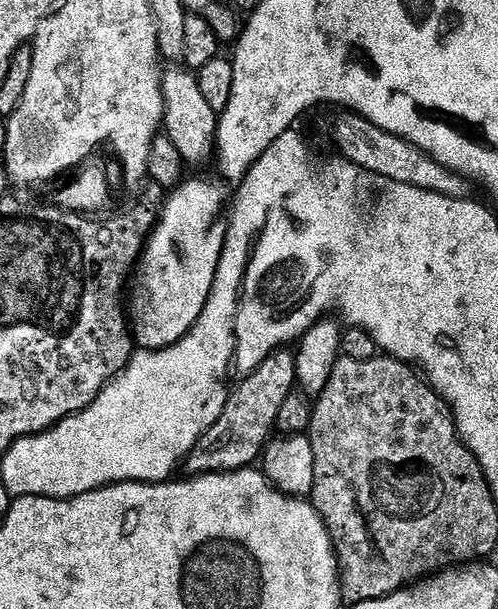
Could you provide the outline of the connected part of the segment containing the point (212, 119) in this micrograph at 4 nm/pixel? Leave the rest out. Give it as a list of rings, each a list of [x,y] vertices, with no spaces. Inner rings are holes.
[[[171,69],[163,76],[163,127],[184,164],[212,162],[219,138],[219,115],[205,101],[199,80],[190,70]]]

